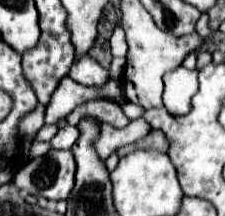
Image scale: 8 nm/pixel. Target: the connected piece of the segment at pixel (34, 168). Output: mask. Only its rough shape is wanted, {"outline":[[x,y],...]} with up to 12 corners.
{"outline":[[70,150],[32,158],[16,174],[16,188],[66,200],[74,188]]}

